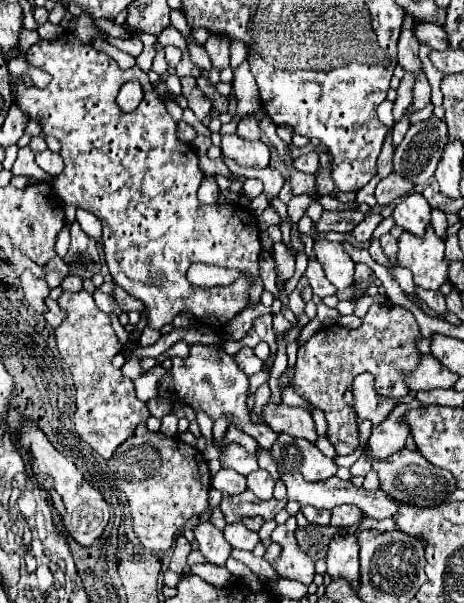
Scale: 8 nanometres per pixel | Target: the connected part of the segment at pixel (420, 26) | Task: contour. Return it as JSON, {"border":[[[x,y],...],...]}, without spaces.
{"border":[[[415,22],[415,38],[421,44],[427,44],[431,50],[445,50],[447,44],[447,34],[439,24],[429,24],[429,22]]]}

